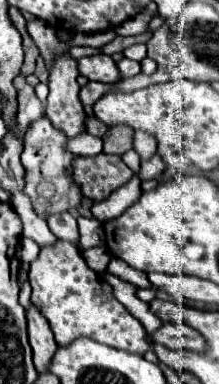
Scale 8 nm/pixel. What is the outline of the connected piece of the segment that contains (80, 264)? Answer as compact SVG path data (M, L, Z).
M59 239L53 245L43 247L39 257L31 263L29 283L33 289L31 303L49 321L57 345L69 345L77 337L89 337L97 343L139 355L149 349L143 325L115 301L111 285L87 269L87 263L73 243Z

